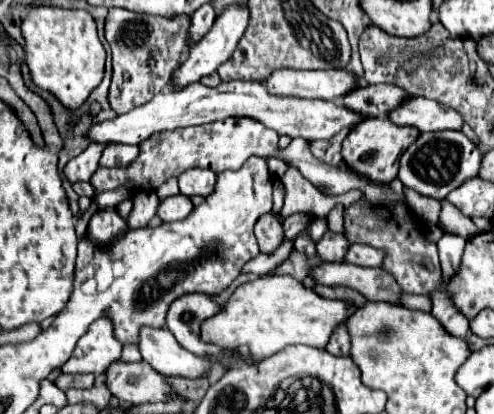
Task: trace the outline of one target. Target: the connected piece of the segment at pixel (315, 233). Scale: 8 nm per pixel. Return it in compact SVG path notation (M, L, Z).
M327 216L317 218L317 220L311 224L311 228L309 228L309 234L311 234L311 238L313 238L315 242L317 242L317 240L321 240L321 236L323 236L325 232L329 232L329 226L327 226Z

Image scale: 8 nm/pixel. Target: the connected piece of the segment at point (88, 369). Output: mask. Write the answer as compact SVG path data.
M99 318L91 324L87 336L83 336L61 372L65 374L103 374L113 360L121 358L121 344L113 336L109 318Z

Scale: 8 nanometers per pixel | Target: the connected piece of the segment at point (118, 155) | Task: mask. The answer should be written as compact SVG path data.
M107 144L103 156L101 156L101 166L115 168L115 166L129 166L135 158L139 156L139 146L127 146L127 144Z

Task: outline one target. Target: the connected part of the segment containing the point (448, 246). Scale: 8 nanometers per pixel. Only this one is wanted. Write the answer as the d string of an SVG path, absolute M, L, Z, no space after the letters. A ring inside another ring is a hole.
M443 234L443 238L437 242L441 268L447 278L457 270L463 256L463 248L465 248L465 238L453 236L453 234Z

